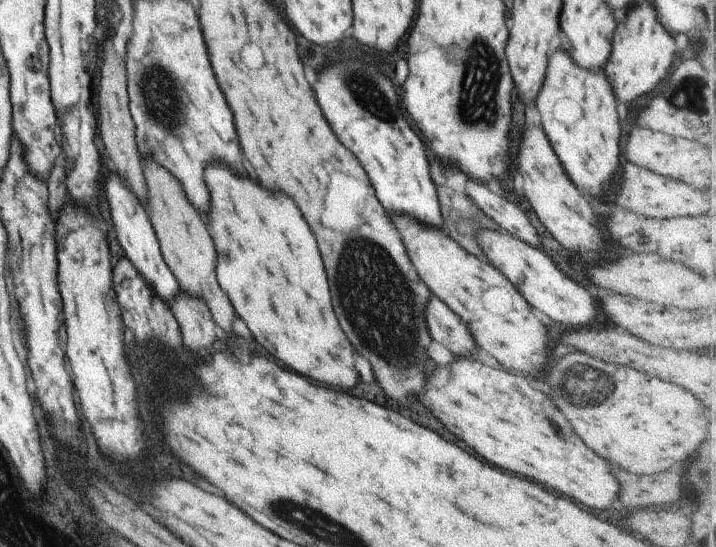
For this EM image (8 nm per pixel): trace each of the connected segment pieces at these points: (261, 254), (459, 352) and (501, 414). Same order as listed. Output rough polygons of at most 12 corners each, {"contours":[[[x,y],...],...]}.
{"contours":[[[205,170],[215,274],[271,358],[357,382],[289,198]],[[435,296],[427,300],[429,336],[457,358],[477,352],[467,326]],[[435,366],[431,414],[479,458],[593,510],[607,460],[523,376]]]}

